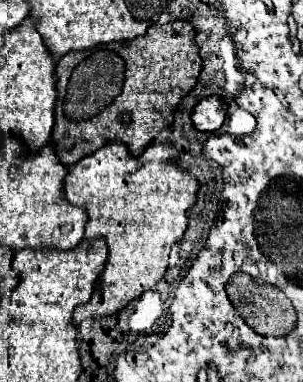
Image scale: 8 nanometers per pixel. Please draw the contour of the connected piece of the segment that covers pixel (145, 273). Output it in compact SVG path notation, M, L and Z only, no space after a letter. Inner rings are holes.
M152 142L140 156L130 156L130 150L126 150L124 144L106 144L106 148L84 156L76 168L70 168L66 180L64 180L64 192L66 200L70 200L76 206L86 208L88 212L88 226L84 238L96 238L104 236L108 242L108 262L104 272L100 274L96 282L96 294L92 300L84 306L80 306L74 312L76 324L84 318L106 318L118 314L128 302L142 296L146 290L158 284L158 280L164 276L168 268L168 254L170 248L182 238L186 226L188 226L188 210L196 204L198 194L198 180L180 166L180 150L176 150L172 144L166 142Z

